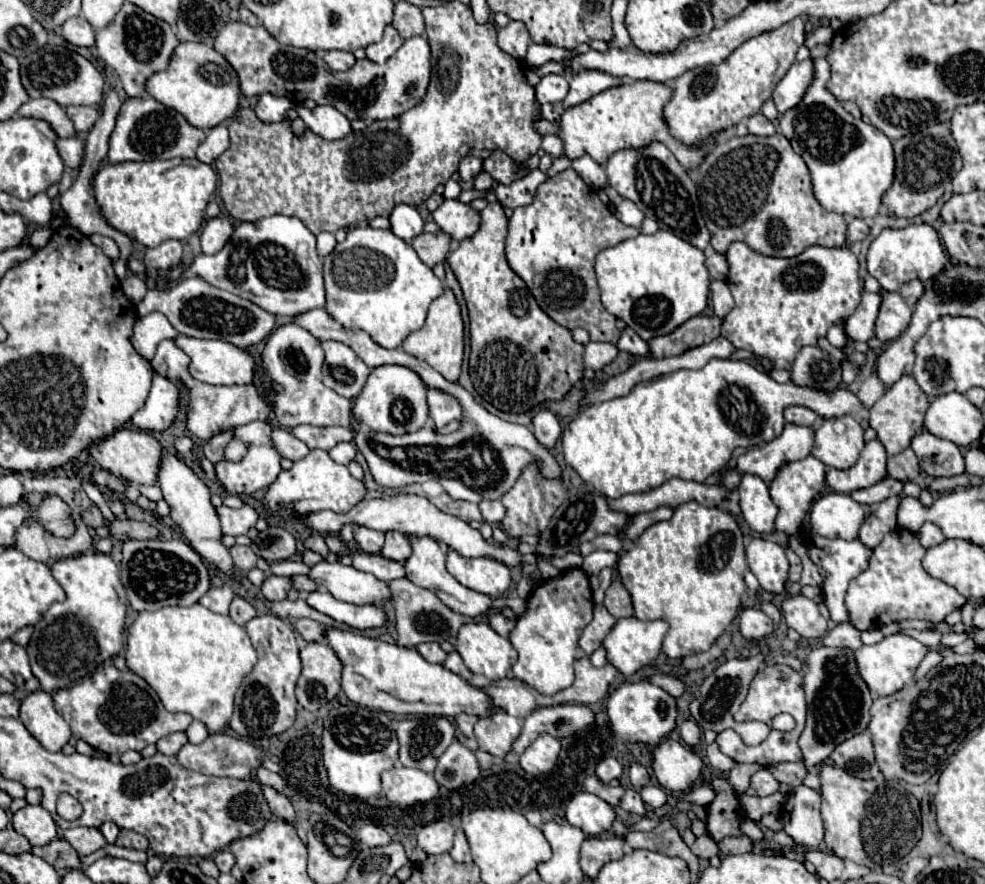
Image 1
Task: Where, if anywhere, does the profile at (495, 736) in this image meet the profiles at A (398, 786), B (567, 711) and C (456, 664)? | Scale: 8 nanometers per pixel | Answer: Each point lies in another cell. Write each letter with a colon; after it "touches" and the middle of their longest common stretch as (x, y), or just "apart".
A: apart
B: touches (519, 734)
C: apart

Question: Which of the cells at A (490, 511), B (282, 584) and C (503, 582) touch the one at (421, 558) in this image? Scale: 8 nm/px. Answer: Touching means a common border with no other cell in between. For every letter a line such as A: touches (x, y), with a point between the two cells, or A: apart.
A: apart
B: apart
C: touches (461, 582)

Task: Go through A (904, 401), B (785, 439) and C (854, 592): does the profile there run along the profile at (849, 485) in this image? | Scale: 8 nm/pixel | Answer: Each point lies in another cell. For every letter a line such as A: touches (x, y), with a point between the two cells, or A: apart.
A: touches (883, 446)
B: apart
C: apart

